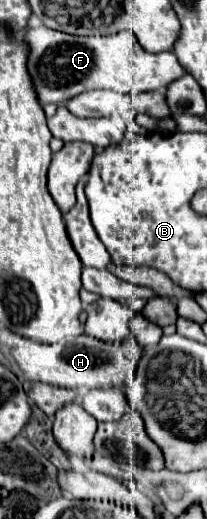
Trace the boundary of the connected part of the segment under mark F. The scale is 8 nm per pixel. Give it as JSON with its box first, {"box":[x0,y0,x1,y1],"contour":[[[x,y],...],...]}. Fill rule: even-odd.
{"box":[24,27,184,117],"contour":[[[38,27],[38,29],[28,29],[24,33],[24,39],[30,45],[30,59],[28,59],[28,71],[32,75],[38,99],[42,105],[46,103],[58,103],[62,105],[64,101],[90,91],[90,89],[112,89],[118,93],[125,93],[124,97],[116,97],[116,111],[110,117],[125,117],[130,114],[130,108],[127,106],[129,102],[129,93],[132,91],[164,91],[168,83],[172,83],[174,79],[184,75],[182,65],[178,63],[174,53],[148,53],[140,47],[136,35],[132,35],[132,31],[120,31],[118,35],[108,35],[108,37],[76,37],[76,35],[68,35],[62,31],[54,31],[48,27]]]}

